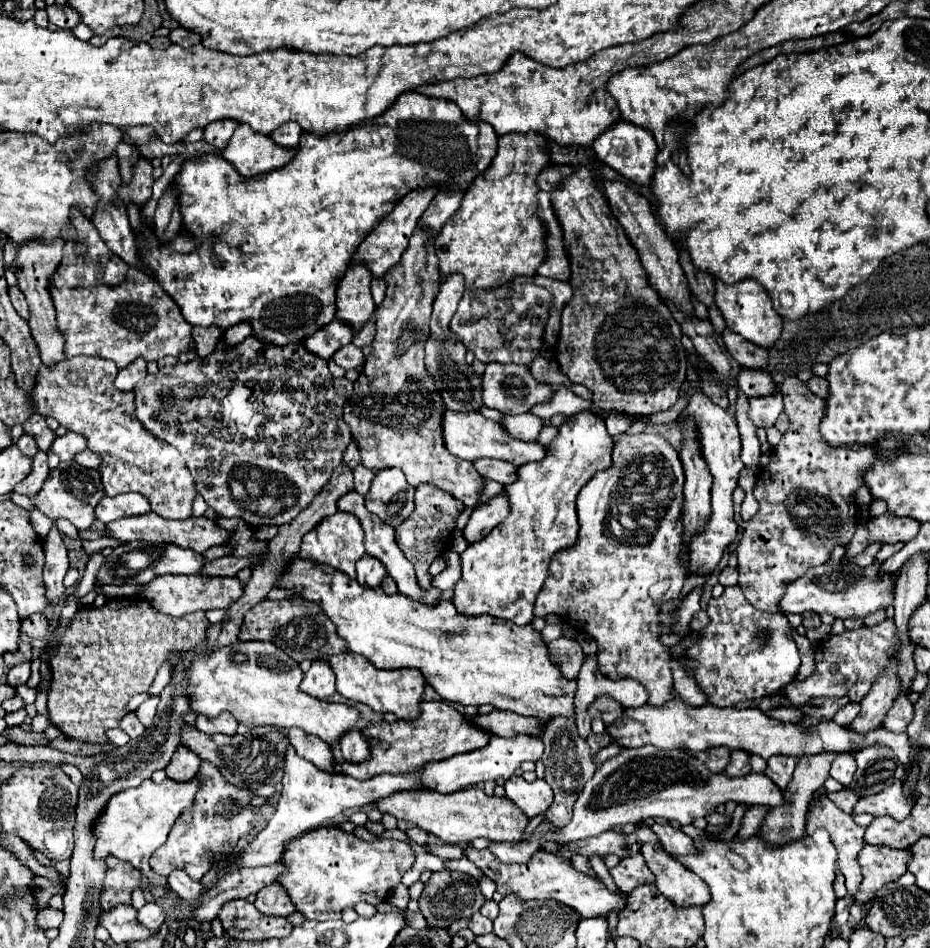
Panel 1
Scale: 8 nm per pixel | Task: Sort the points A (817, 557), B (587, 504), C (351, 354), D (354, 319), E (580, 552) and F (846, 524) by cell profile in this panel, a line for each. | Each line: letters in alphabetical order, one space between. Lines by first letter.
A F
B E
C
D

